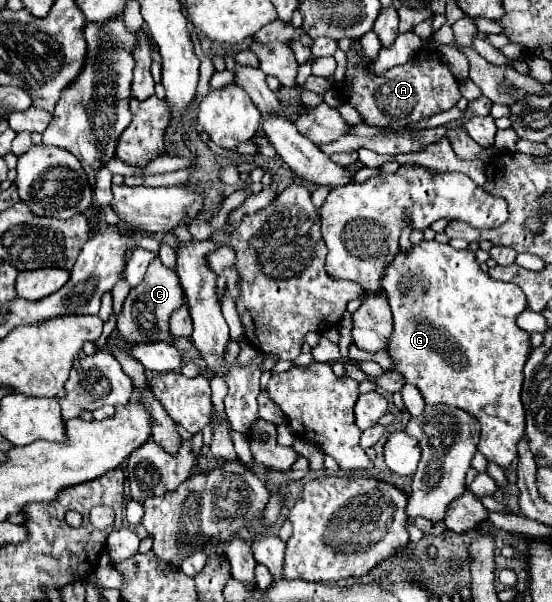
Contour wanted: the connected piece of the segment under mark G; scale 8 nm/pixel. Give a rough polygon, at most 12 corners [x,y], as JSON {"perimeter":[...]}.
{"perimeter":[[470,250],[386,266],[392,372],[518,458],[526,294]]}

